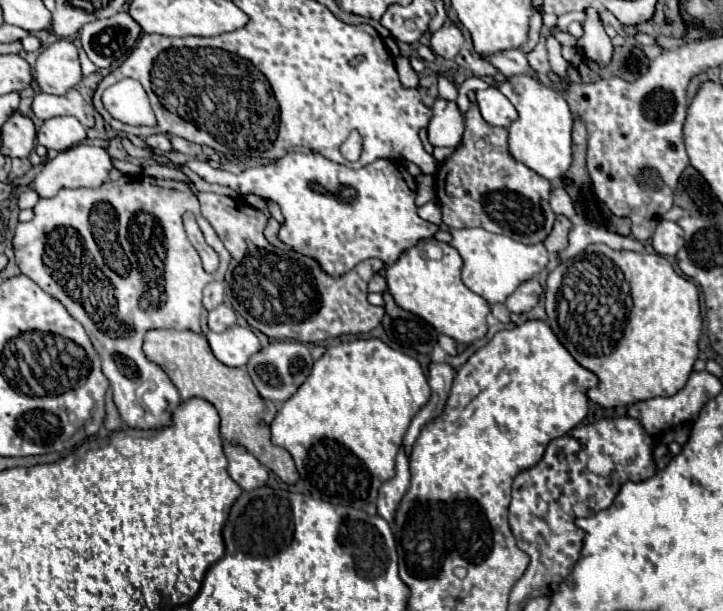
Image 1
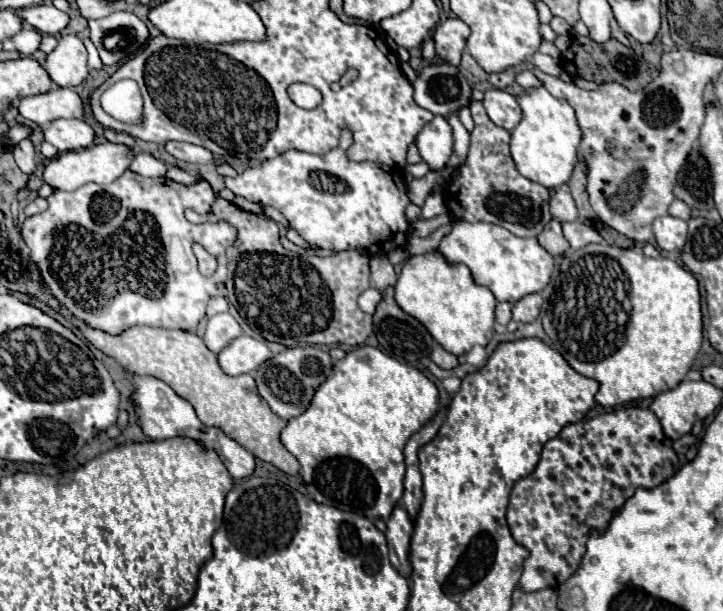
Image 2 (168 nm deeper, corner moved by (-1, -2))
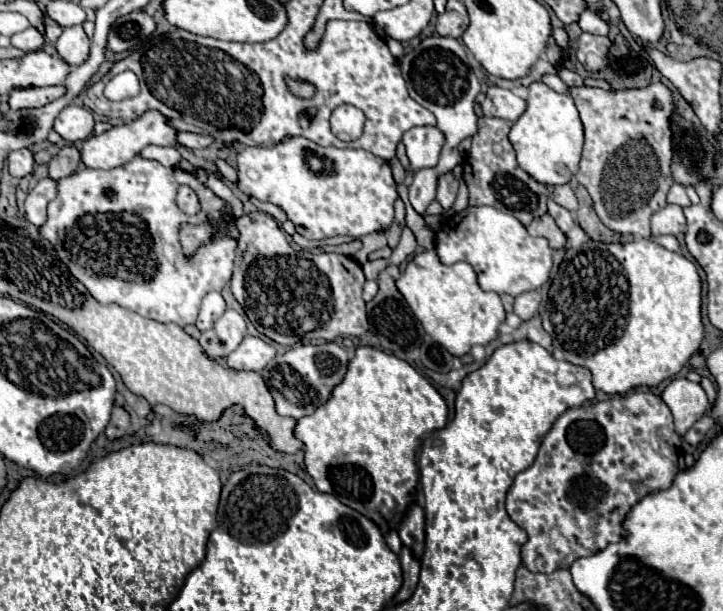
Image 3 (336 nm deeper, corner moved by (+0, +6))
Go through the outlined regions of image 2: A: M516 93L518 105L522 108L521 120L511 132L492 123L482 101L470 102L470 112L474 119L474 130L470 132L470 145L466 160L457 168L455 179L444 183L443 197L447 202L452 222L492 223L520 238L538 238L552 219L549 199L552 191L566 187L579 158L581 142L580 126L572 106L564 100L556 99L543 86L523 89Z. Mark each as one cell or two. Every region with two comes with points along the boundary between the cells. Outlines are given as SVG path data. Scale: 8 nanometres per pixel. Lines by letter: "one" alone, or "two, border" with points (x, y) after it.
A: two, border (511, 132), (508, 146), (515, 168), (523, 176), (543, 184), (551, 191)

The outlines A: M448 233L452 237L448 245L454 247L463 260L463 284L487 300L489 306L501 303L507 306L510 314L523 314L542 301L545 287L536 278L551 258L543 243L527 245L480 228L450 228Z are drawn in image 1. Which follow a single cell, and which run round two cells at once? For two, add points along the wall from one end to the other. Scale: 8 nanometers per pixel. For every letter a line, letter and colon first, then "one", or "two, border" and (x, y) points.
A: two, border (535, 278), (525, 280), (504, 303)

